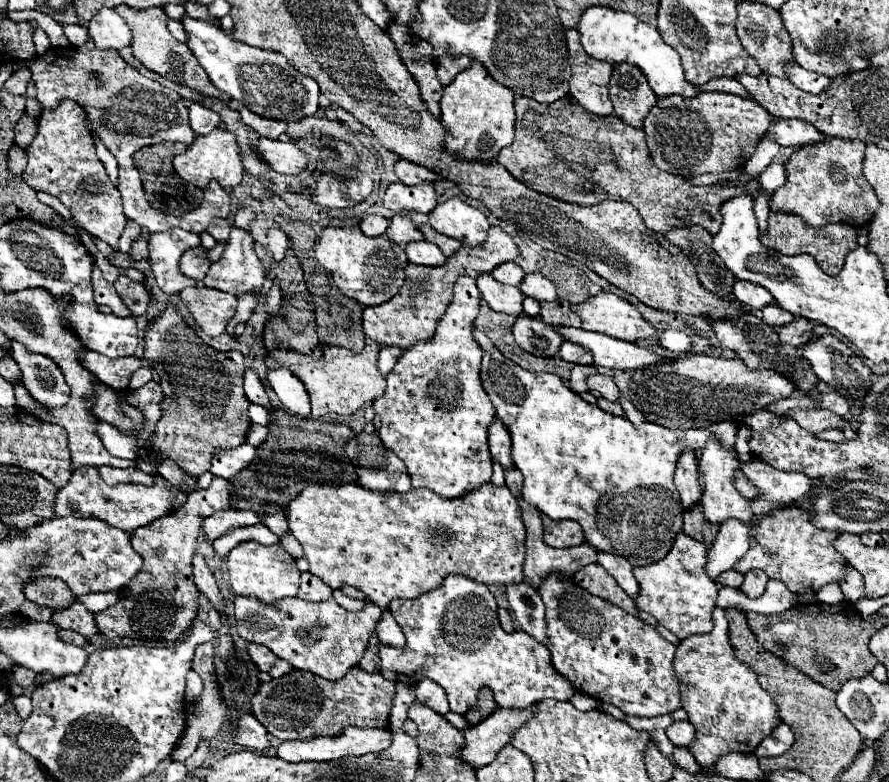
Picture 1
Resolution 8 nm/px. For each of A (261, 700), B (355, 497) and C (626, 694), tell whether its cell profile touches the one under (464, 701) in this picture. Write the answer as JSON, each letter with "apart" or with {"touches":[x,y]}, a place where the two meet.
{"A":{"touches":[385,678]},"B":{"touches":[438,586]},"C":{"touches":[558,670]}}

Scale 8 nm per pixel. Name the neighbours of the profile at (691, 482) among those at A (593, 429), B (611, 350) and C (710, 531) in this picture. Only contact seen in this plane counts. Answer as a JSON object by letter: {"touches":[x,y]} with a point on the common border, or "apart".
{"A":{"touches":[681,453]},"B":"apart","C":{"touches":[691,506]}}

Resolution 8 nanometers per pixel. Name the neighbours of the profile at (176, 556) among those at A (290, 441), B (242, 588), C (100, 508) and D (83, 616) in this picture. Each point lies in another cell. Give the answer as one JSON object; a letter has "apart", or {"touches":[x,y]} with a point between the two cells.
{"A":{"touches":[231,492]},"B":"apart","C":{"touches":[155,520]},"D":{"touches":[96,623]}}

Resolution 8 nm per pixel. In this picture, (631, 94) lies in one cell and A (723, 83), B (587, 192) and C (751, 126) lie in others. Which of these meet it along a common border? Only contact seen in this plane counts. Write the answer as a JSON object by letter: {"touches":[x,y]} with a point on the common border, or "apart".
{"A":"apart","B":{"touches":[625,122]},"C":{"touches":[648,112]}}

